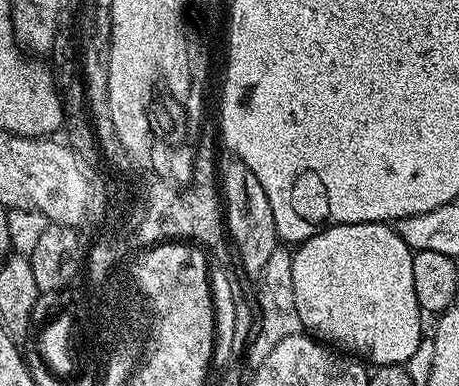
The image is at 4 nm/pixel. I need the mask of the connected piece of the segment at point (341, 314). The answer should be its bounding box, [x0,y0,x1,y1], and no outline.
[292,222,424,364]

